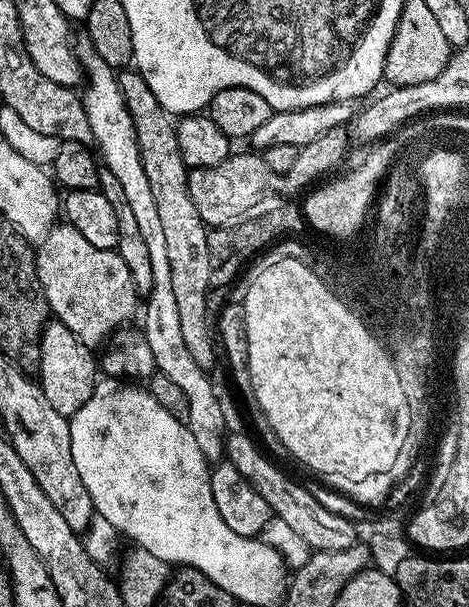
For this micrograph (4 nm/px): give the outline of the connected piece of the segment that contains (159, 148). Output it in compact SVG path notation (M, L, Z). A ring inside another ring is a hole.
M131 68L124 69L119 74L119 83L133 120L133 132L137 136L137 148L145 168L145 176L149 176L153 196L157 196L157 212L161 215L165 252L169 252L169 272L173 284L173 297L177 300L177 313L181 319L181 333L185 335L185 344L193 360L197 360L197 364L203 370L210 371L215 362L217 334L213 329L212 320L210 322L207 319L207 293L213 290L213 263L207 243L209 227L201 220L189 196L189 167L181 156L175 131L177 122L164 110L157 96L153 96L153 88L149 88L142 74Z

